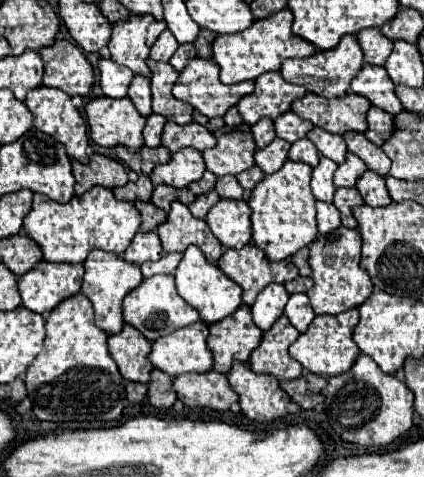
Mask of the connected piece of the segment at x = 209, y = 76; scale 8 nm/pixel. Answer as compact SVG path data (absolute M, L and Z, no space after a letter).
M193 57L187 67L179 73L179 79L175 81L173 85L173 95L179 99L179 101L185 101L189 103L191 107L195 107L197 111L201 111L205 117L223 117L225 111L233 105L237 105L237 101L243 97L243 95L249 95L253 93L255 85L253 81L243 81L239 85L223 85L219 81L219 65L215 65L215 61L211 59L201 59L201 57Z

